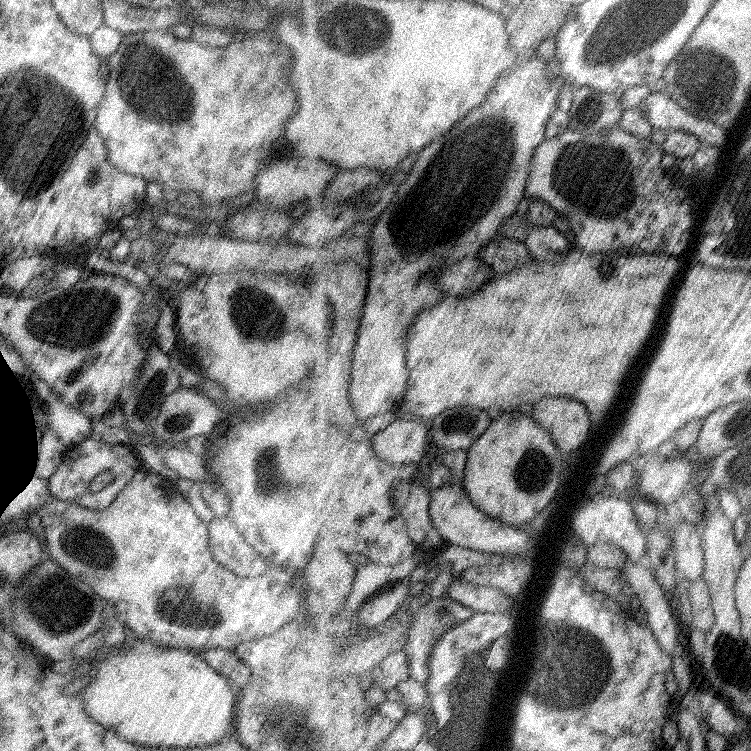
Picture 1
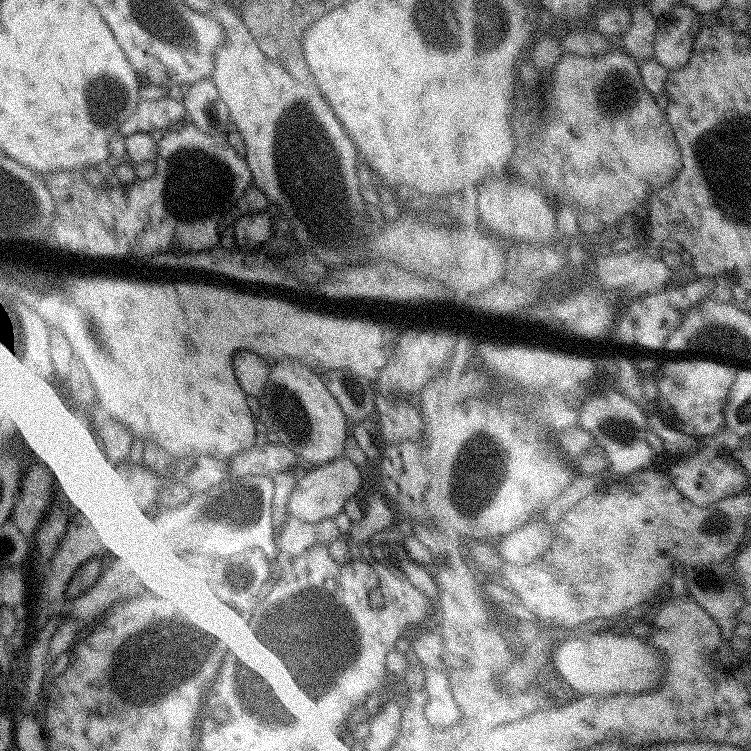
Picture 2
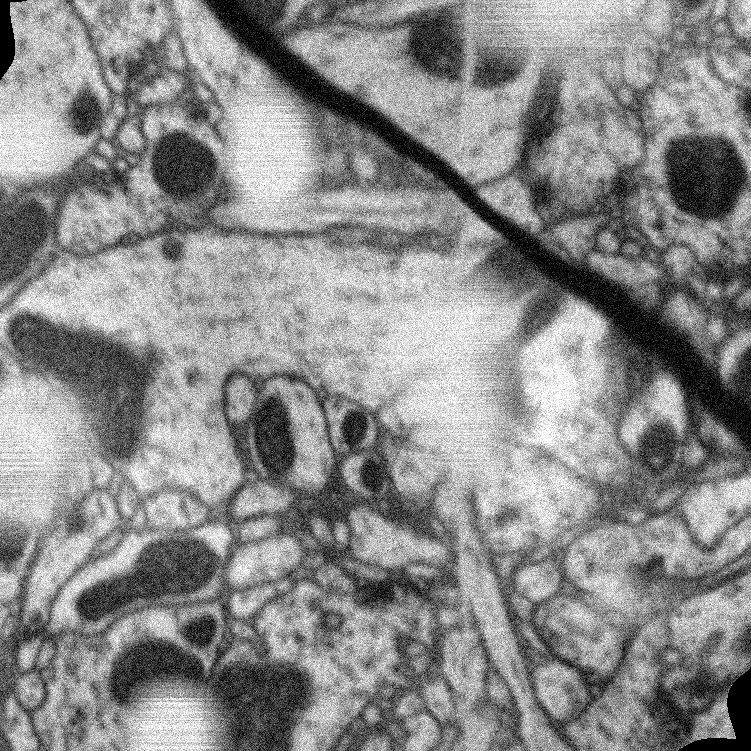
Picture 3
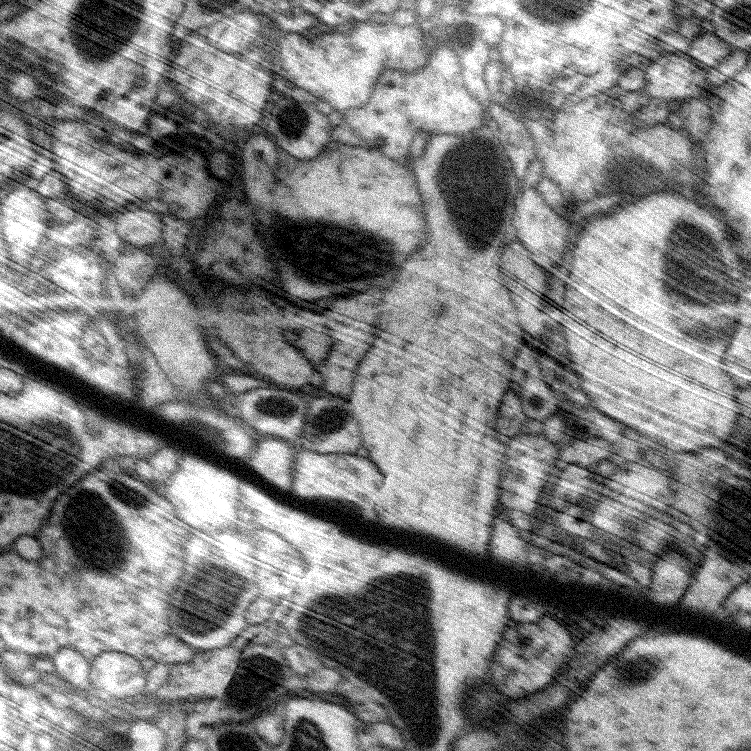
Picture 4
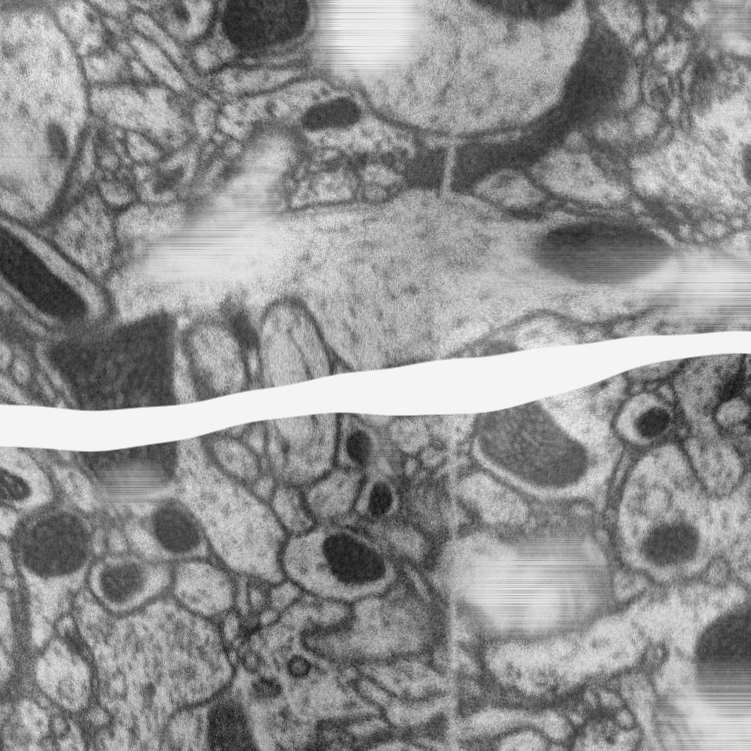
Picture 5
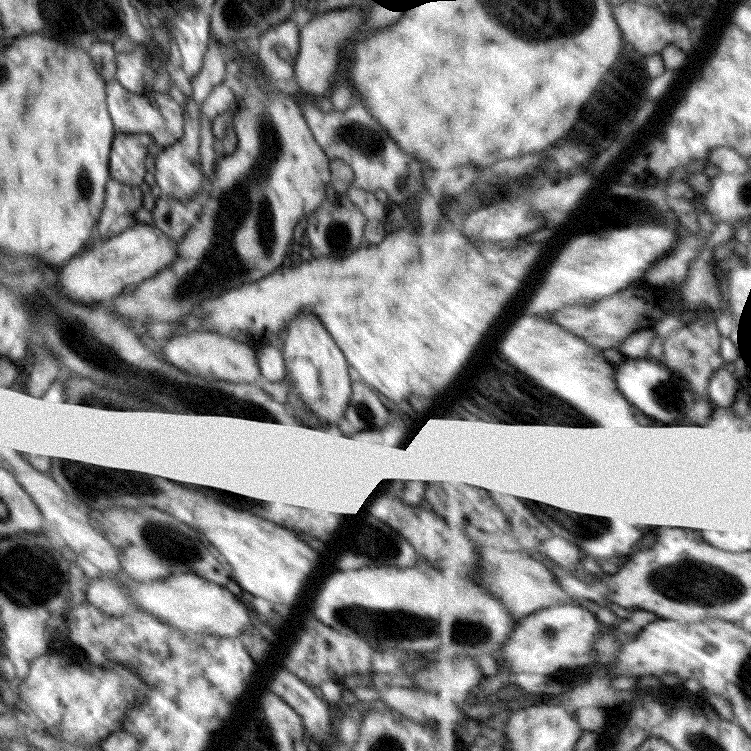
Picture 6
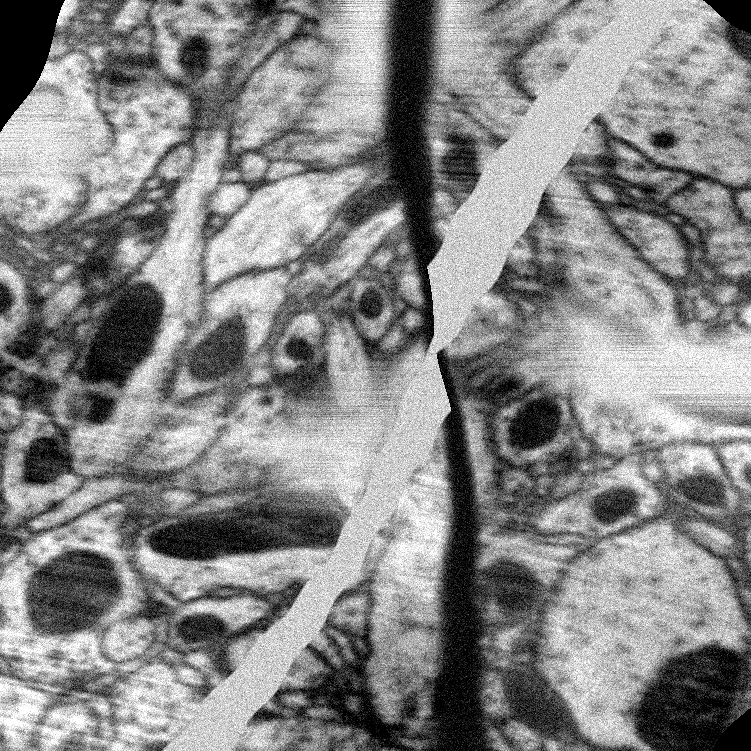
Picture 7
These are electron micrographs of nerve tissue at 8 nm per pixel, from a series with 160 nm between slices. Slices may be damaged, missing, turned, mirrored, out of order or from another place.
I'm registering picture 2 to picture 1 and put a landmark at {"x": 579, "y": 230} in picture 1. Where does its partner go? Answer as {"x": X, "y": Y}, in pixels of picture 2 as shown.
{"x": 211, "y": 236}

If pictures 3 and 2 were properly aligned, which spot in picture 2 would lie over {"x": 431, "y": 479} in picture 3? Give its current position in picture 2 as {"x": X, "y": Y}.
{"x": 424, "y": 448}

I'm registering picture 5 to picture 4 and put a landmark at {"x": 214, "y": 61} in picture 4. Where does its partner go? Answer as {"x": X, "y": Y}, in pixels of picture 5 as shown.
{"x": 689, "y": 501}

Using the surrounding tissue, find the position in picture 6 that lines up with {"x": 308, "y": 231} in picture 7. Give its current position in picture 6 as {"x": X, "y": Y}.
{"x": 299, "y": 547}

